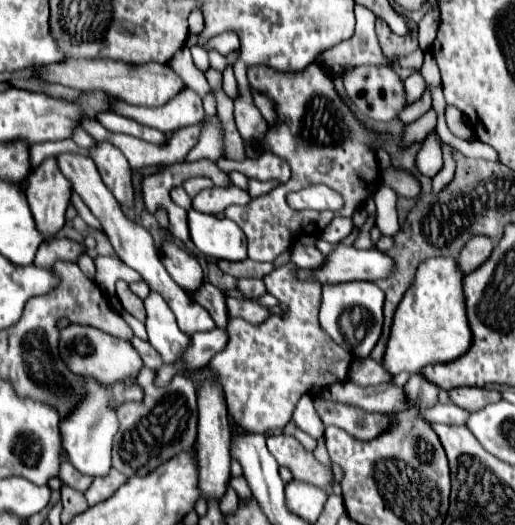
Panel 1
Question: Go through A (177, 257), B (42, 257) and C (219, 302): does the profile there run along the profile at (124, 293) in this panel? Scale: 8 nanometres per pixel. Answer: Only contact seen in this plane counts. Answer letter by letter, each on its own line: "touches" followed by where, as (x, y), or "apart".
A: apart
B: apart
C: apart

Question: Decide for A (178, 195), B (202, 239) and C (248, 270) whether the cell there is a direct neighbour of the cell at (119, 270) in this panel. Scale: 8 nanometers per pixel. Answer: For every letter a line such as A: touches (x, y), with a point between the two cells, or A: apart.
A: apart
B: apart
C: apart

